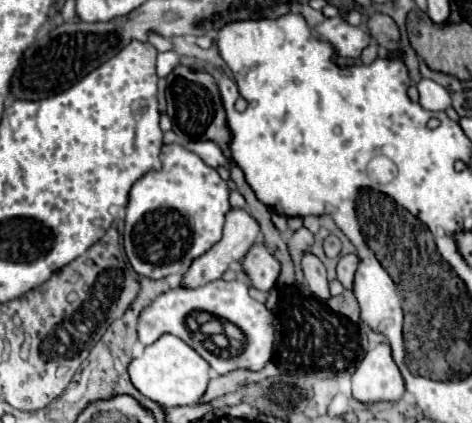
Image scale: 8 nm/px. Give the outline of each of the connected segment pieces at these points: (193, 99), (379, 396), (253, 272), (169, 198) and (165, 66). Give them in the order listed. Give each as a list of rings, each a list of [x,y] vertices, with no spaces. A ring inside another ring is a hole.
[[[183,65],[171,73],[171,79],[173,83],[167,89],[167,113],[171,103],[171,119],[173,119],[173,125],[179,129],[181,137],[195,139],[195,141],[211,139],[219,143],[219,147],[227,153],[227,141],[231,139],[231,135],[225,125],[225,113],[223,113],[215,79],[209,73],[191,73],[191,69]]]
[[[387,343],[373,347],[365,355],[357,371],[353,373],[351,383],[353,383],[353,397],[359,403],[377,403],[377,401],[397,403],[405,393],[403,377],[391,357],[391,349]]]
[[[255,243],[243,259],[243,271],[247,273],[253,287],[269,293],[273,289],[277,277],[279,277],[281,265],[267,251],[267,247],[263,243]]]
[[[179,143],[163,145],[161,163],[163,163],[161,169],[145,173],[131,187],[123,231],[123,247],[131,267],[141,277],[149,279],[163,279],[167,275],[185,271],[197,257],[207,253],[221,239],[225,215],[231,211],[227,183],[219,177],[217,169],[207,167],[195,153],[187,151]]]
[[[171,51],[171,53],[159,53],[157,55],[157,75],[161,79],[167,77],[179,63],[181,63],[181,57],[175,51]]]

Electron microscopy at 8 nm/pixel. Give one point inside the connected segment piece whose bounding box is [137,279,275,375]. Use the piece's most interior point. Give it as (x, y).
(229, 299)

